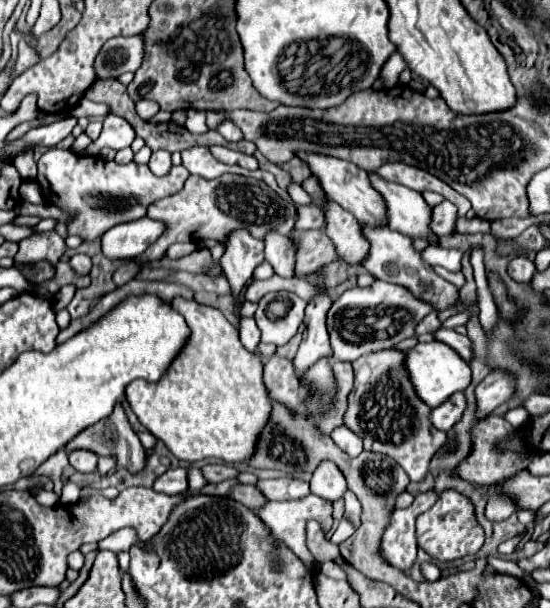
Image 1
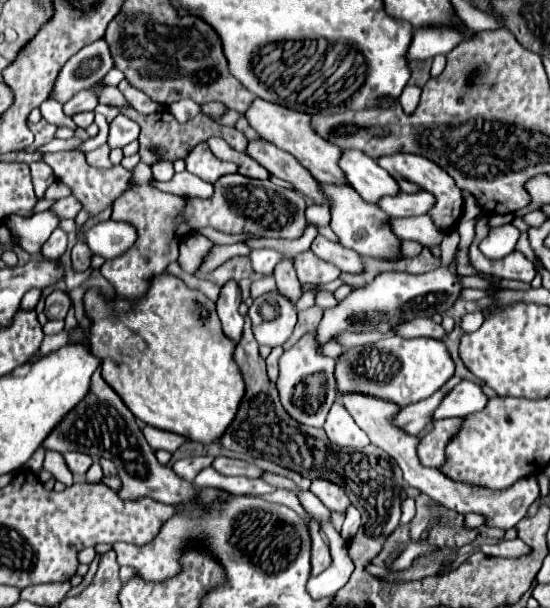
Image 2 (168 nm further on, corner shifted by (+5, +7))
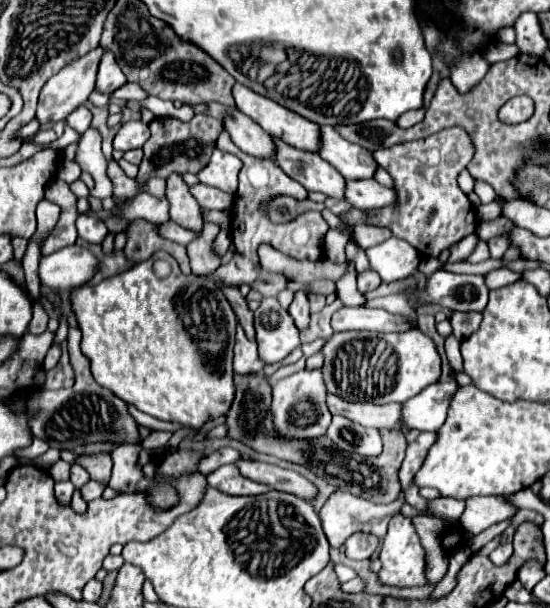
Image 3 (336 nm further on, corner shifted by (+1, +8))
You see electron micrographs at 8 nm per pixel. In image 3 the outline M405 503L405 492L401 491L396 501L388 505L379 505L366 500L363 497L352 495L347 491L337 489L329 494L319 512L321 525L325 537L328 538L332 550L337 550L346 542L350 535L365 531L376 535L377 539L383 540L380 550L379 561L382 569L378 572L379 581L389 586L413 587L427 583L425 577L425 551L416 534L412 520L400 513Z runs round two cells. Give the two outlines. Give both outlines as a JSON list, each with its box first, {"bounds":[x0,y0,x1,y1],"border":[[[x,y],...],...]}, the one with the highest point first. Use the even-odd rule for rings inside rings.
[{"bounds":[319,489,405,550],"border":[[[337,489],[333,491],[332,494],[329,494],[328,500],[325,501],[319,512],[319,517],[325,537],[328,538],[332,550],[337,550],[346,542],[346,539],[348,539],[350,535],[358,531],[372,533],[376,535],[377,539],[383,540],[383,538],[387,536],[387,527],[391,517],[393,517],[393,514],[401,514],[400,511],[402,511],[404,503],[405,492],[403,491],[400,492],[396,501],[392,501],[392,503],[388,503],[388,505],[379,505],[363,497],[354,496],[352,493]]]},{"bounds":[378,514,427,587],"border":[[[393,514],[387,527],[387,536],[383,538],[379,561],[382,569],[378,572],[379,581],[389,586],[413,587],[427,583],[425,577],[425,551],[416,534],[412,520],[402,514]]]}]

